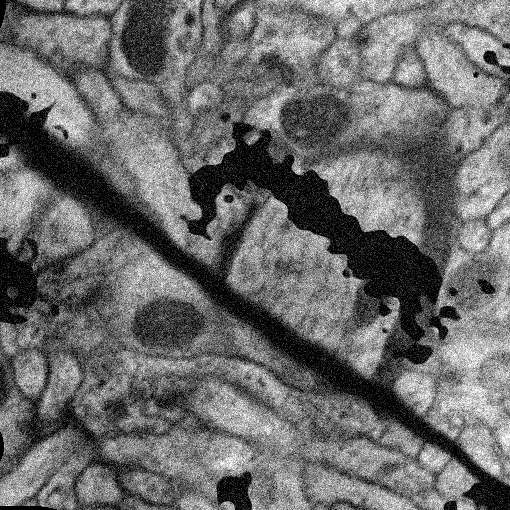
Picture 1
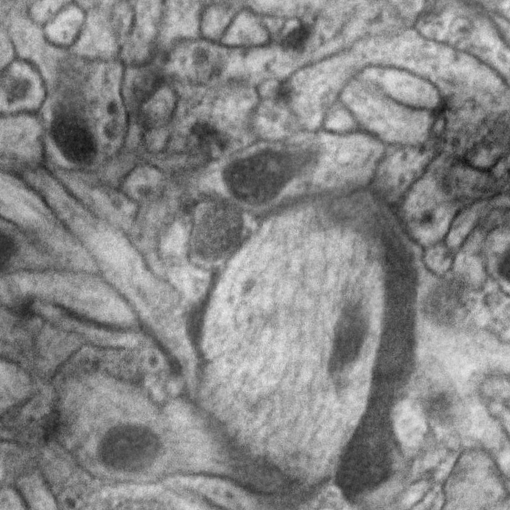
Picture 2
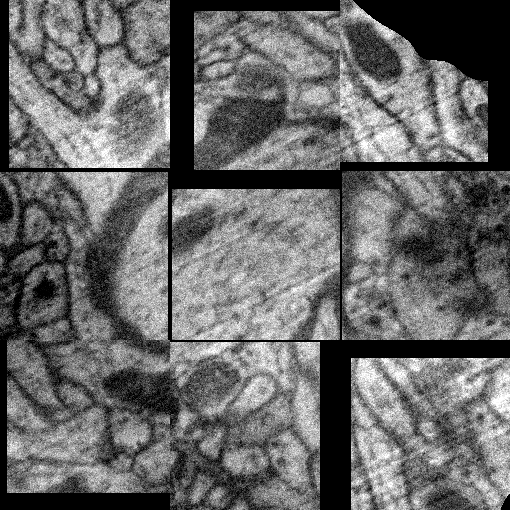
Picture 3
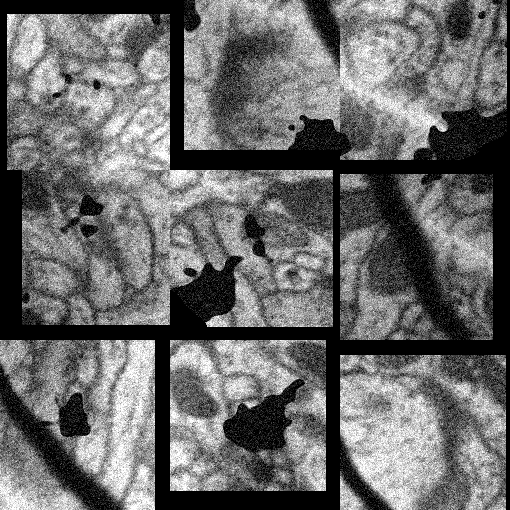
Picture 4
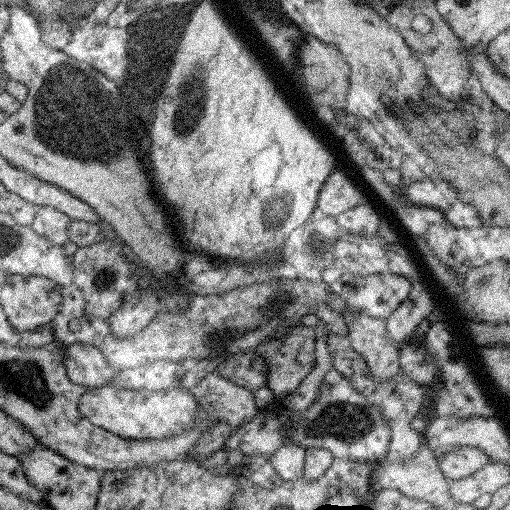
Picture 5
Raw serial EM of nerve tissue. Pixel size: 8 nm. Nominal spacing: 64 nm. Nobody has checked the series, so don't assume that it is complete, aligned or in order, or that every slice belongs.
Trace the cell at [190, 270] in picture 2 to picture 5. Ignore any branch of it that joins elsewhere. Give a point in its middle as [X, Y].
[337, 192]

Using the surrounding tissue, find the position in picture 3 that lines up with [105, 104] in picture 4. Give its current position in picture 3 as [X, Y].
[227, 460]

